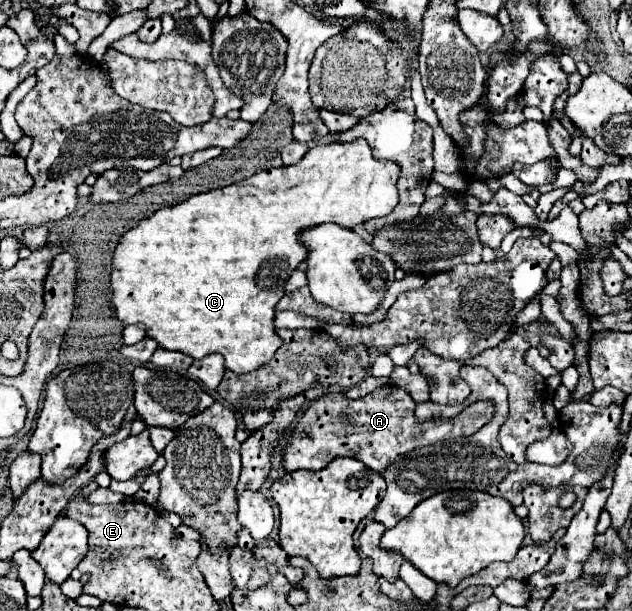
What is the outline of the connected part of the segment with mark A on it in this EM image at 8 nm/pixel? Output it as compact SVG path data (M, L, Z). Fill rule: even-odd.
M394 384L376 388L374 392L358 400L344 398L344 394L326 394L314 400L308 410L300 414L298 426L290 428L292 436L282 452L284 470L316 472L328 466L328 462L336 456L348 456L364 462L370 470L384 474L384 470L396 460L396 456L404 456L406 452L420 446L448 440L452 438L452 434L470 436L478 428L482 428L494 414L490 402L474 402L454 418L418 422L418 418L414 416L414 408L416 402L412 400L412 396Z

